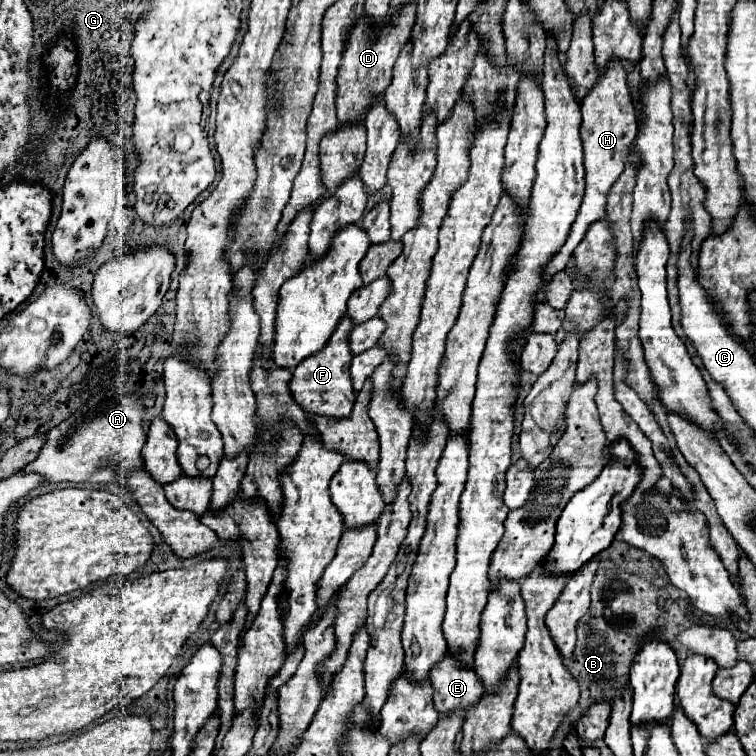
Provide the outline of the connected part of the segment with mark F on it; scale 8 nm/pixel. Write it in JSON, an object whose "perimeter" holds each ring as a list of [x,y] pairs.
{"perimeter":[[[344,315],[338,323],[336,331],[332,333],[326,347],[314,355],[310,355],[306,361],[302,361],[290,379],[290,393],[294,401],[298,401],[304,411],[310,411],[314,415],[328,415],[328,417],[348,417],[356,399],[356,391],[352,387],[350,379],[350,363],[352,363],[352,351],[350,351],[350,331],[354,329],[354,321]]]}

